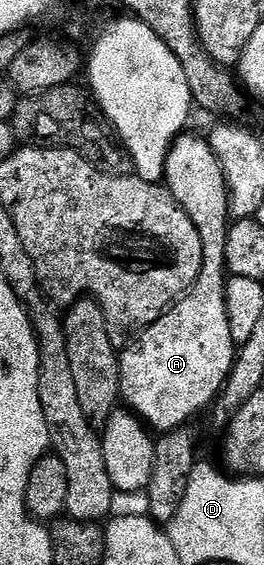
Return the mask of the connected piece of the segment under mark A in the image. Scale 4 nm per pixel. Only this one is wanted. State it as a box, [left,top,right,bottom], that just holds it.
[118,135,236,434]

